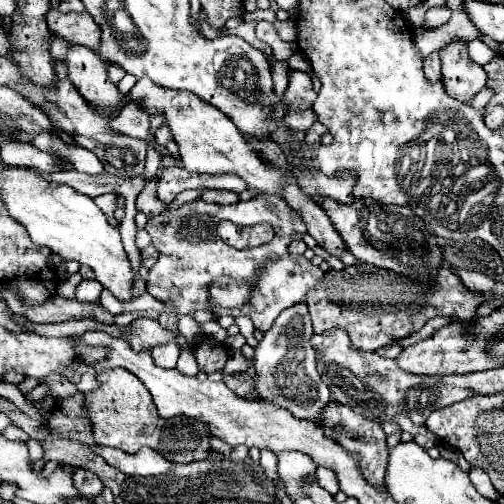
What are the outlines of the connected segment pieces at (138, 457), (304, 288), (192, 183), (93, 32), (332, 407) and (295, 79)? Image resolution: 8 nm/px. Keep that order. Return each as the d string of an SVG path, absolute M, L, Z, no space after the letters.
M93 445L90 449L98 455L102 455L106 459L108 465L120 469L126 475L162 475L168 473L174 463L168 461L166 457L162 457L160 453L156 453L154 449L140 449L138 453L124 453L122 449L104 449L104 447Z
M282 253L278 257L278 275L256 279L256 287L262 285L262 289L264 289L264 285L266 285L266 303L250 303L250 305L246 305L242 309L232 311L232 315L234 317L238 317L238 315L250 317L252 323L254 323L254 327L264 333L264 331L270 329L272 321L276 321L276 317L278 317L280 311L284 311L284 309L288 309L288 307L292 307L296 303L302 303L306 299L306 293L320 283L322 275L324 275L322 269L316 267L316 265L312 265L306 257L290 257L290 253Z
M170 167L158 177L158 199L162 203L172 203L178 193L186 189L228 189L242 193L244 181L240 177L224 177L224 175L206 175L206 173L188 173L184 167Z
M50 9L46 15L48 27L60 37L70 43L86 45L96 55L100 55L100 25L92 21L88 13L60 13L58 9Z
M330 401L324 407L324 421L318 425L324 429L326 437L338 441L344 449L360 453L364 457L364 475L368 477L368 481L372 485L376 485L378 489L386 489L384 487L384 473L386 473L386 461L388 461L388 445L386 445L386 433L382 431L380 423L374 423L374 421L354 413L354 409L350 409L350 405Z
M288 69L288 89L284 93L284 103L288 105L286 125L292 131L306 133L316 123L316 113L312 105L316 101L316 91L312 89L312 81L306 73Z

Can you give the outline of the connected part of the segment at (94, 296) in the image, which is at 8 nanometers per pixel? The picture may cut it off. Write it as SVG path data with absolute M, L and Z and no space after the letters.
M82 281L78 287L76 287L76 301L80 301L80 303L92 303L92 301L98 301L99 296L102 292L102 287L100 287L100 291L98 291L98 287L96 287L98 283L96 281Z

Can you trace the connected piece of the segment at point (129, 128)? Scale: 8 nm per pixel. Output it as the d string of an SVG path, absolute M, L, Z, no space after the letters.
M124 105L112 121L112 129L130 137L138 137L144 141L150 141L150 123L148 123L148 113L140 113L136 105Z

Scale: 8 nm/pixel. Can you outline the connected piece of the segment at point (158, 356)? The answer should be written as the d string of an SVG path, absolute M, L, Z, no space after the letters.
M174 341L166 343L166 345L156 345L150 349L152 359L156 361L156 365L164 367L164 369L174 369L176 367L176 359L180 355L180 349Z

